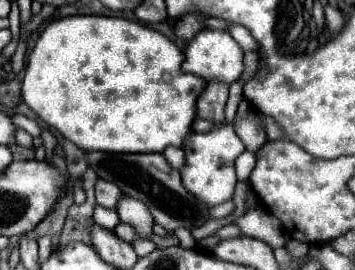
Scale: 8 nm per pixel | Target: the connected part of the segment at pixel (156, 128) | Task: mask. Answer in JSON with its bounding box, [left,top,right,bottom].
[21,16,207,153]

